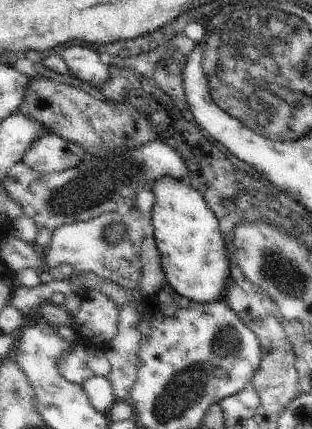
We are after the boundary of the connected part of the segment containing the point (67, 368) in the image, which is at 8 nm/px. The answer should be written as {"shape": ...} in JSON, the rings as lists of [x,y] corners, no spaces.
{"shape":[[[77,344],[59,358],[57,369],[68,382],[82,384],[90,377],[108,377],[111,364],[106,358],[104,346]]]}

